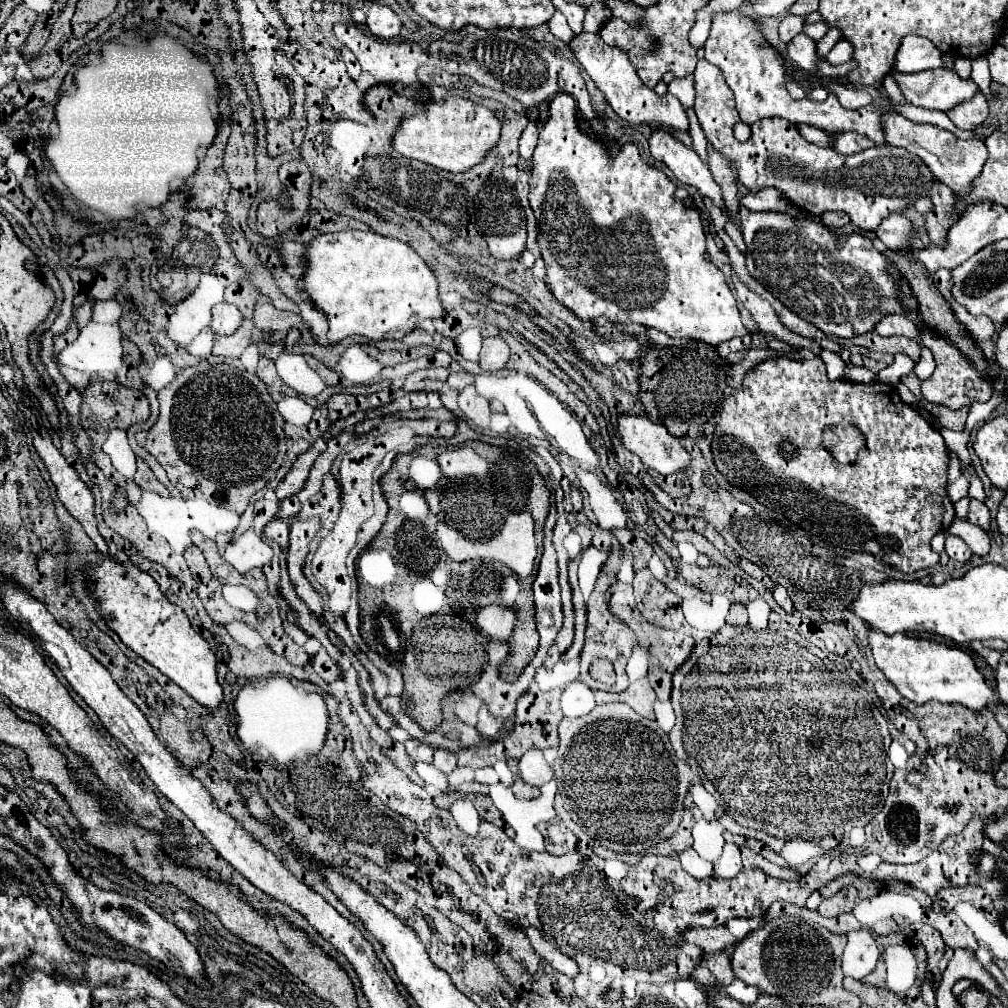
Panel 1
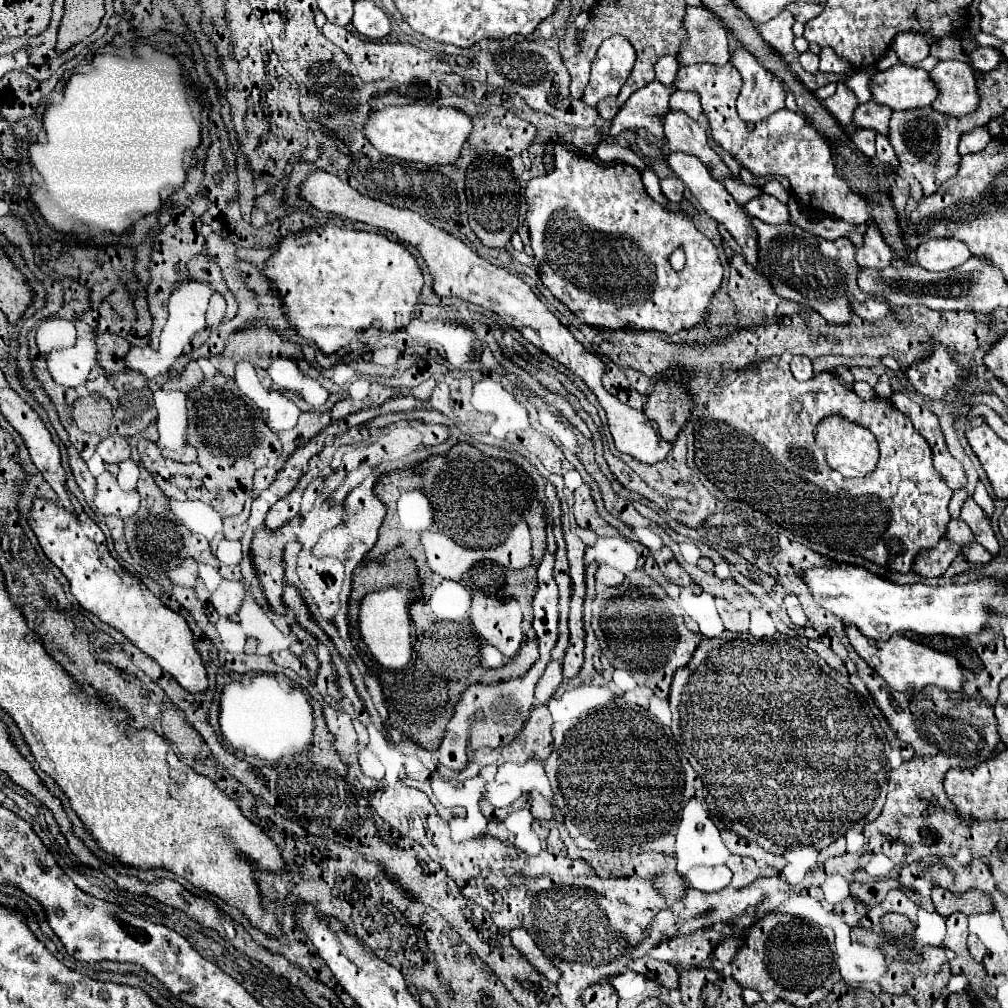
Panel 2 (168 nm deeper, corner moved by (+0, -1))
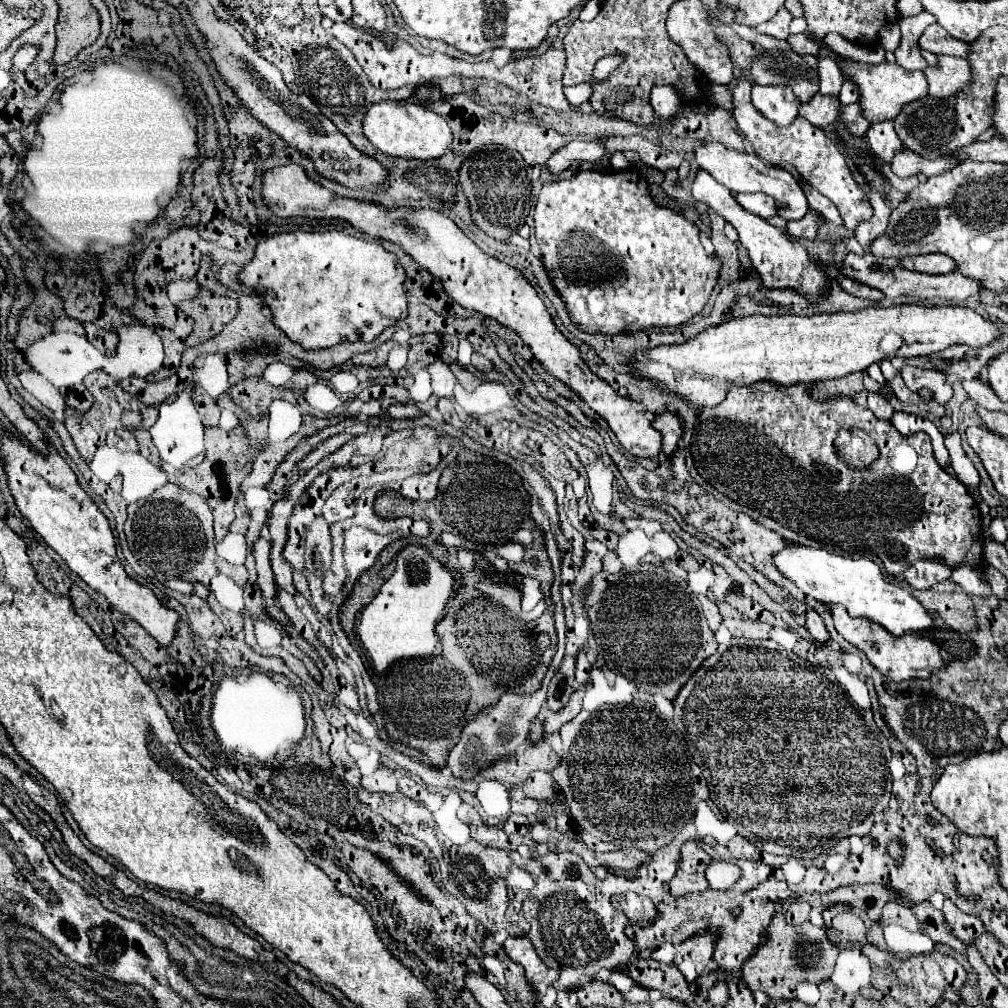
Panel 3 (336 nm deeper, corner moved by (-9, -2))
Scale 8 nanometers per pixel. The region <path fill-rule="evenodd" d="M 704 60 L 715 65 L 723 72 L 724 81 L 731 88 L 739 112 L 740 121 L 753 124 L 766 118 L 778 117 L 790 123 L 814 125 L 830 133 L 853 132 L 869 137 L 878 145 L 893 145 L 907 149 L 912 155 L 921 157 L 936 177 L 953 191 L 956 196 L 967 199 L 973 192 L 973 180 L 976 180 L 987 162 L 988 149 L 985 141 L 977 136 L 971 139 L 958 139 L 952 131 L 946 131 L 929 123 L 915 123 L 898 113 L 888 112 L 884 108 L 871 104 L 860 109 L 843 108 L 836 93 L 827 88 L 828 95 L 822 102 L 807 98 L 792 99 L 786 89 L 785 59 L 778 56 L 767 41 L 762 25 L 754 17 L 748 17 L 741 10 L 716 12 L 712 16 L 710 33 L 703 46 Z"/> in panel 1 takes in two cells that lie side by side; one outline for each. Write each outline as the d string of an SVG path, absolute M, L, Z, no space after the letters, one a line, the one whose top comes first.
M741 10L716 12L712 16L710 33L703 46L704 60L715 65L723 72L724 81L731 88L739 112L740 121L753 124L766 118L778 117L790 123L814 125L830 133L853 132L869 137L876 146L886 145L885 127L880 107L871 104L860 109L843 108L836 93L827 88L828 95L822 102L807 98L792 99L786 89L785 59L778 56L773 46L767 41L762 25L754 17L748 17Z
M881 108L881 111L886 144L907 149L912 155L921 157L936 177L936 182L949 187L954 195L967 199L973 192L973 180L976 180L987 162L988 149L985 141L977 136L967 140L958 139L952 131L946 131L937 125L915 123L884 108Z

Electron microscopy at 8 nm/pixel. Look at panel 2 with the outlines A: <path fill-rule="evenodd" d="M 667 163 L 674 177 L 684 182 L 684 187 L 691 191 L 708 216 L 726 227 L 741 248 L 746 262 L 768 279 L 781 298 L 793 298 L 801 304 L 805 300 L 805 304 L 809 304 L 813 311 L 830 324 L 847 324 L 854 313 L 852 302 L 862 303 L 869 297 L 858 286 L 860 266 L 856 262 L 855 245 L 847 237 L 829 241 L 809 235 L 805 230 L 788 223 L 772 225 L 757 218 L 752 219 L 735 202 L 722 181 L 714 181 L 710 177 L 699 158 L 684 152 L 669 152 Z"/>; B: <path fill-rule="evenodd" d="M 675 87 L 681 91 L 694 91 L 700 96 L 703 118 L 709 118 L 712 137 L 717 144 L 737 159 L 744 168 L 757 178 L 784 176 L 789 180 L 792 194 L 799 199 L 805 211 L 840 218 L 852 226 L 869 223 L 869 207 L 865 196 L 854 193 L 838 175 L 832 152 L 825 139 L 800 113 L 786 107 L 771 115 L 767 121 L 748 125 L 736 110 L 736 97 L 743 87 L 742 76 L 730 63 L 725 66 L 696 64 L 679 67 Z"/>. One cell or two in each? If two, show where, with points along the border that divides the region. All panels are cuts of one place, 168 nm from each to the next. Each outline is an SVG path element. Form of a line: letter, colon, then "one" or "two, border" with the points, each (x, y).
A: two, border (752, 219), (750, 221), (757, 235), (758, 268)
B: one

